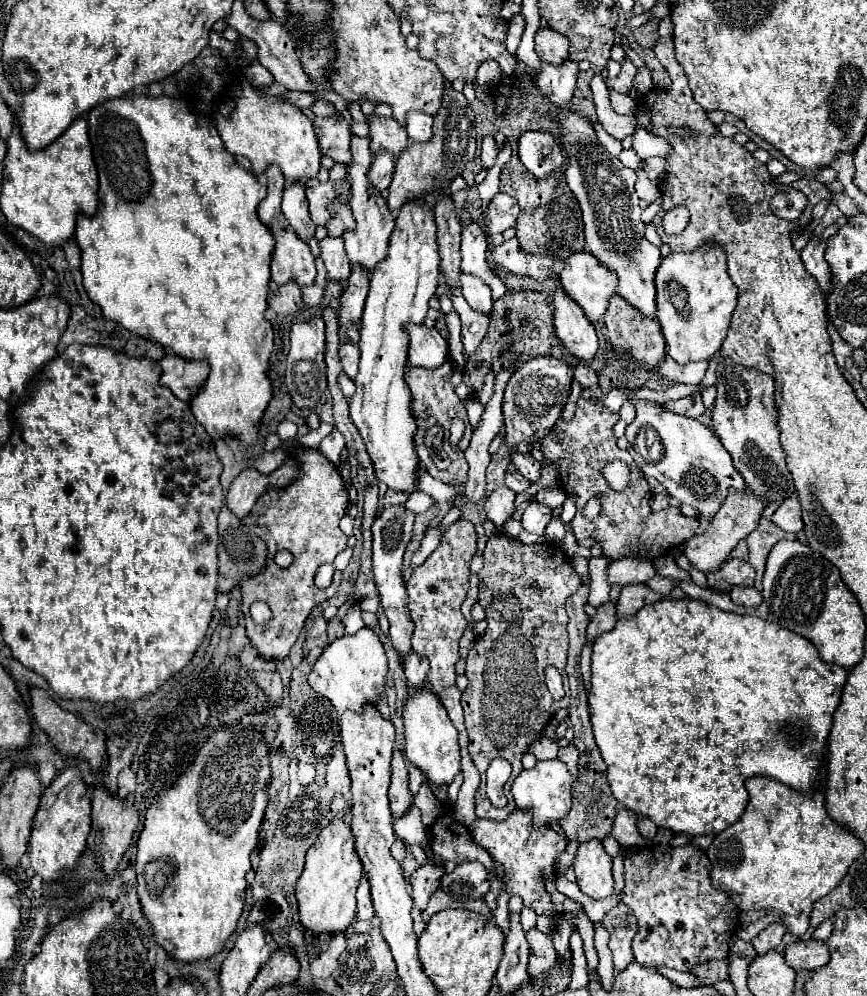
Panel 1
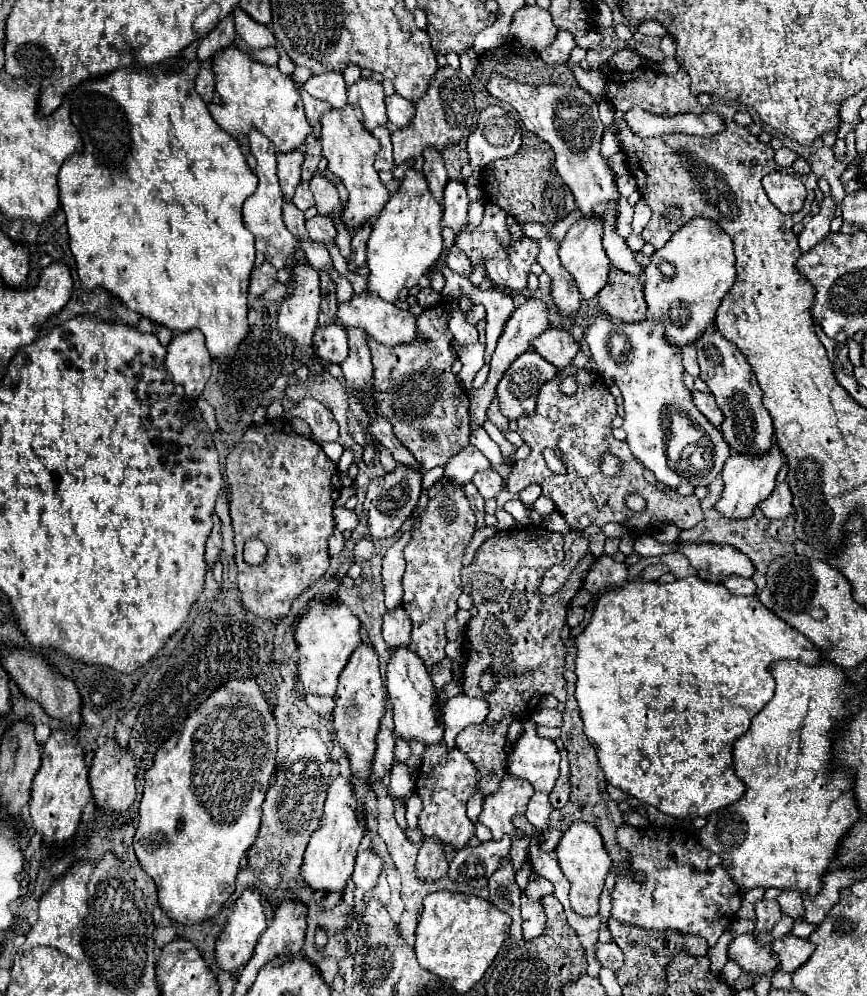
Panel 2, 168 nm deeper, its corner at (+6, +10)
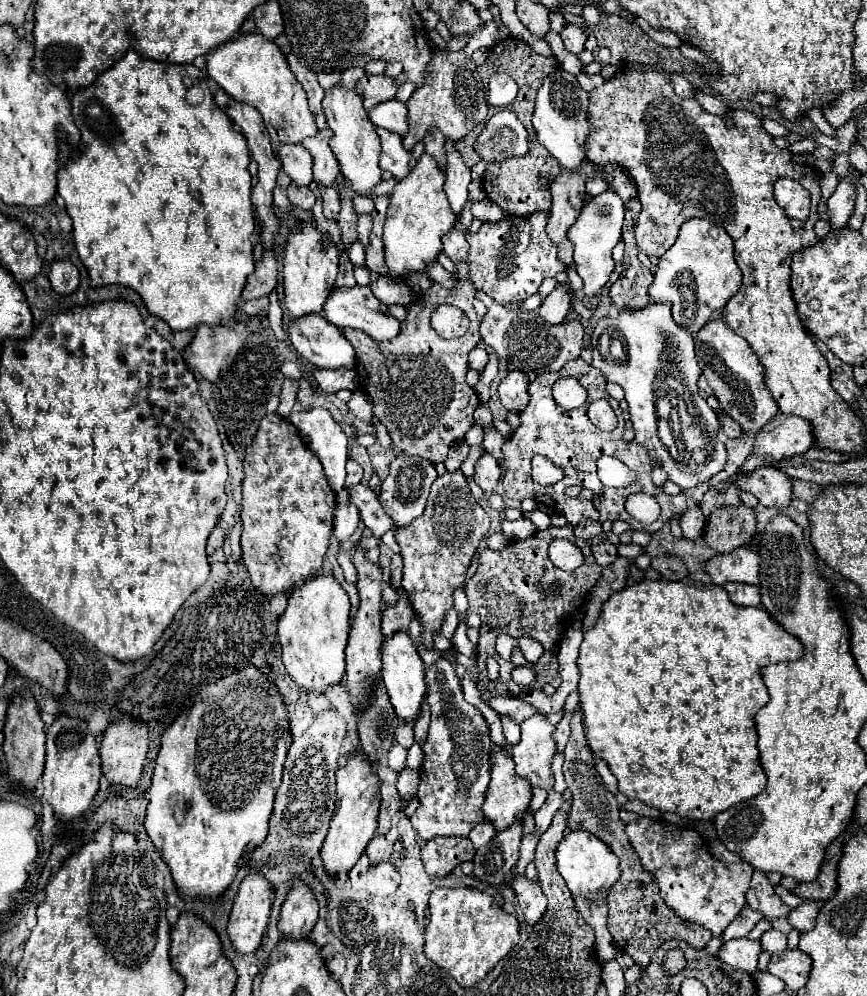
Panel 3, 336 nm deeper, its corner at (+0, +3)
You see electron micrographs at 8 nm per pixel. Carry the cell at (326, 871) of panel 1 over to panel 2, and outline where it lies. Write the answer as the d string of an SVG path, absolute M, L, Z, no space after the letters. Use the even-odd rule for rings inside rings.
M337 778L329 786L325 808L323 808L323 818L319 822L319 828L313 832L309 846L305 850L301 874L305 876L305 882L317 890L317 892L337 892L345 888L347 880L351 878L357 848L361 838L365 836L365 820L361 812L357 814L357 798L353 792L353 784L349 778Z

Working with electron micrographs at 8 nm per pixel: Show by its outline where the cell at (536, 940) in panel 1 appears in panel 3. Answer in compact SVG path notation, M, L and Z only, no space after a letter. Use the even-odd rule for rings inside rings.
M515 877L513 891L519 901L519 907L523 911L523 919L529 927L535 925L535 921L545 915L547 909L547 897L543 895L539 883L531 883L527 877Z

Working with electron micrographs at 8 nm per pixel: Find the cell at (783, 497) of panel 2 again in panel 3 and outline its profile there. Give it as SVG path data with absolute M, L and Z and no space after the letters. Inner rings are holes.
M757 469L749 477L737 473L735 485L743 491L753 493L761 505L785 509L793 501L793 483L791 477L779 469Z

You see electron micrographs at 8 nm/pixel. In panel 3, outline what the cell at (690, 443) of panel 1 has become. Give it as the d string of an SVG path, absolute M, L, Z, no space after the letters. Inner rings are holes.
M649 303L641 311L621 309L615 319L599 319L591 335L591 347L591 365L599 369L607 381L615 381L623 387L635 441L647 449L651 465L659 465L667 473L667 479L683 491L711 481L723 469L727 449L719 439L715 411L697 391L701 369L697 365L693 337L675 325L671 305ZM671 413L677 413L677 421L671 421ZM663 431L669 431L671 439L665 439Z

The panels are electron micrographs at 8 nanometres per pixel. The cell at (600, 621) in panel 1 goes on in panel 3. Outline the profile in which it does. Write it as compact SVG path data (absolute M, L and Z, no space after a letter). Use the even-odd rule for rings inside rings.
M599 543L599 545L593 545L591 549L593 549L595 561L597 561L601 567L609 567L609 565L619 557L617 547L611 545L611 543Z

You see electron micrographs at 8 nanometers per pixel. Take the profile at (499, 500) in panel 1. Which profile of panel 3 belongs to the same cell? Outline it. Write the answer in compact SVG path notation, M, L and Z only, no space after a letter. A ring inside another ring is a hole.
M485 453L485 455L479 457L479 461L475 463L475 475L473 475L473 479L475 479L475 483L477 483L487 495L491 495L491 493L497 489L497 485L499 485L499 481L501 481L501 467L499 467L499 463L495 461L493 455Z

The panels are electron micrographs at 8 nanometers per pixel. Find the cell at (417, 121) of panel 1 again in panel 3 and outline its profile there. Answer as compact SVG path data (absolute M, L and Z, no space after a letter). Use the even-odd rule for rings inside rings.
M389 99L389 101L379 103L377 107L373 107L369 111L369 119L377 127L395 131L397 135L407 133L407 105L397 101L397 99Z

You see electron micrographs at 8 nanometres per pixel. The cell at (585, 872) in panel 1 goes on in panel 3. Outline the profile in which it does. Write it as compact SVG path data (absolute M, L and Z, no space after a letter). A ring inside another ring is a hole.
M571 831L559 843L555 857L557 857L557 871L565 879L575 899L575 909L595 931L595 937L597 937L595 951L599 959L603 961L613 959L617 949L613 947L613 937L607 929L607 893L609 893L609 887L619 879L619 859L601 839L597 839L595 835L589 835L589 831Z

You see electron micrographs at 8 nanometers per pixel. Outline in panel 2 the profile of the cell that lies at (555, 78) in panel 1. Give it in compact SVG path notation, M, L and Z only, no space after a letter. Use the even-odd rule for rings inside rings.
M559 30L553 44L547 46L543 52L539 52L539 56L547 62L547 64L565 64L569 60L571 50L575 48L575 38L569 36L567 30Z

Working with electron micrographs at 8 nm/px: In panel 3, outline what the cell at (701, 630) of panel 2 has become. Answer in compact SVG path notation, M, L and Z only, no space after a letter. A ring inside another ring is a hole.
M691 579L683 581L639 581L629 585L617 593L613 593L601 607L601 615L593 629L583 633L581 651L577 657L579 665L579 693L581 693L581 709L585 713L585 731L587 743L591 751L607 761L611 773L619 781L619 791L627 799L639 799L649 807L657 807L659 811L671 811L681 817L689 817L695 821L711 819L725 809L757 797L765 789L765 773L757 761L757 731L753 717L757 711L769 701L767 687L761 679L761 669L775 661L795 661L803 657L803 645L785 631L767 611L761 607L739 607L731 603L727 591L717 585L705 585Z

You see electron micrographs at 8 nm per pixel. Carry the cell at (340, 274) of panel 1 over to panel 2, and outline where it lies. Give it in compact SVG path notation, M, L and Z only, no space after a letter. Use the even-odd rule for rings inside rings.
M317 214L315 218L307 220L307 232L309 232L309 238L315 240L315 242L325 242L325 244L331 244L337 236L337 230L335 230L335 224L329 216L325 214Z

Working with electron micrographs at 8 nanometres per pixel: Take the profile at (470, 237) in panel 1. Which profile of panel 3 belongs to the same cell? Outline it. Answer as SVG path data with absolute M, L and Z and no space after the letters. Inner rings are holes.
M447 139L447 181L445 193L455 215L459 215L469 197L467 185L471 183L471 171L465 167L459 153L453 149L453 141Z

